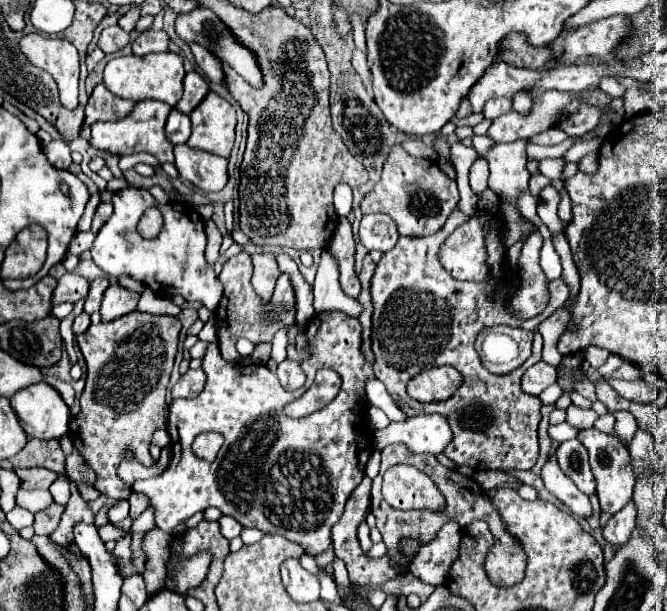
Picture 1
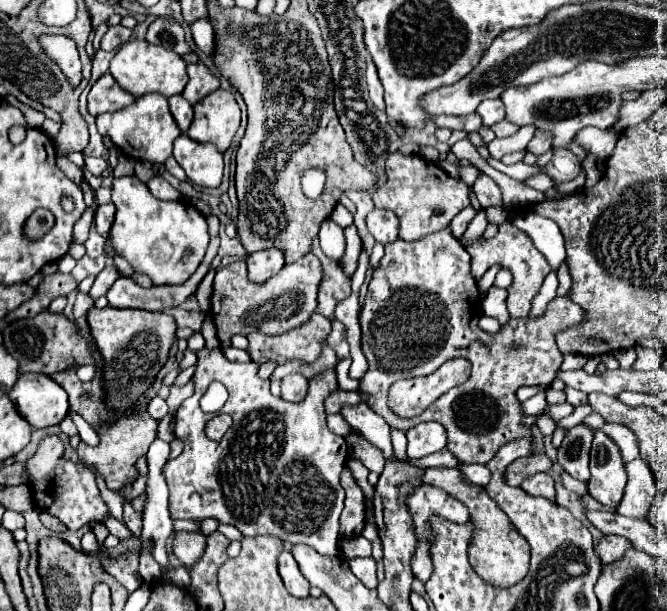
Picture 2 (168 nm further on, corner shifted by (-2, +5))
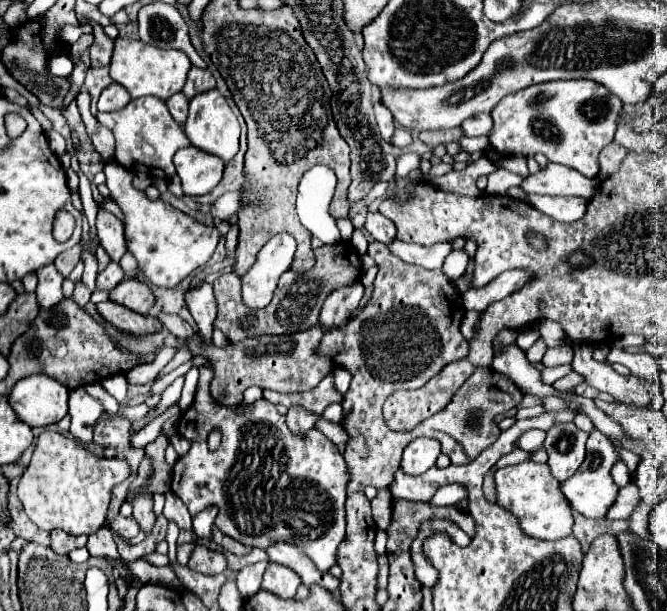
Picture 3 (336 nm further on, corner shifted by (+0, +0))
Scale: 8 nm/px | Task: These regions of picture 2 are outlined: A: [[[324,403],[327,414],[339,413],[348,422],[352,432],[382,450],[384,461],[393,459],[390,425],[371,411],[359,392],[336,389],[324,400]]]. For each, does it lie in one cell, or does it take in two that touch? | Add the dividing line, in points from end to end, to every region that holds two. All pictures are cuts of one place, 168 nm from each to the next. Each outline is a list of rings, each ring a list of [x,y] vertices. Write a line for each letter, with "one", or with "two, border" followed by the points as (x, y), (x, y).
A: two, border (363, 401), (356, 404), (346, 404), (339, 413)

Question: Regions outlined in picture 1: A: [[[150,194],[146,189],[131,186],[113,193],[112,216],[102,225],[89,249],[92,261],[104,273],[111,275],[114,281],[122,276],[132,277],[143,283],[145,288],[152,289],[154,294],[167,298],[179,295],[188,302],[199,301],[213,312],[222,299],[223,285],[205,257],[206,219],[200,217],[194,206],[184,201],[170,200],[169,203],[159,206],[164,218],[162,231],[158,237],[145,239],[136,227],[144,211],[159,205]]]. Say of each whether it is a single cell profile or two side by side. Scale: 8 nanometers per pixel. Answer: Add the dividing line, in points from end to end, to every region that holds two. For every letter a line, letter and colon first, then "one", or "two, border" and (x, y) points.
A: one

